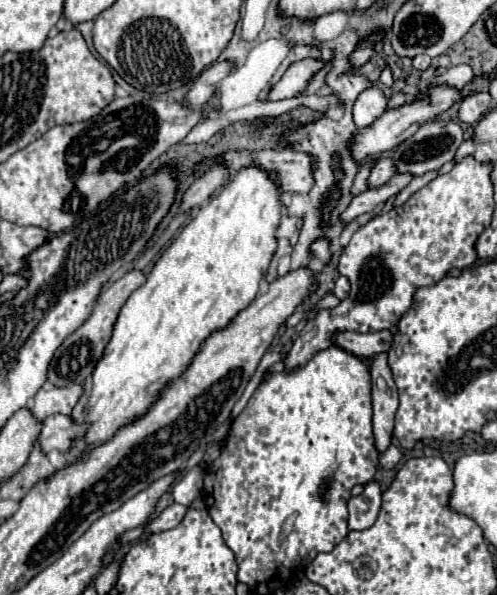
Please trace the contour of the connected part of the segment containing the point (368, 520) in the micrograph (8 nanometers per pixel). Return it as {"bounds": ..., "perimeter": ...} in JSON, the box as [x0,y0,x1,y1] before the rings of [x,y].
{"bounds":[349,481,381,531],"perimeter":[[[371,481],[367,483],[365,491],[357,497],[349,499],[349,529],[363,531],[369,529],[381,509],[381,487]]]}

